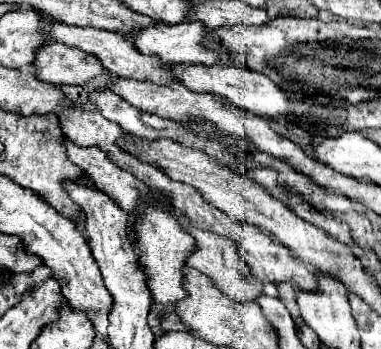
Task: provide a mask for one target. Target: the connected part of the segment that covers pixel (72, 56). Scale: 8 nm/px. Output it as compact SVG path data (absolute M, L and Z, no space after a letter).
M44 42L36 50L34 76L42 82L62 86L62 84L84 84L94 76L102 74L104 68L92 54L62 46L60 42Z

